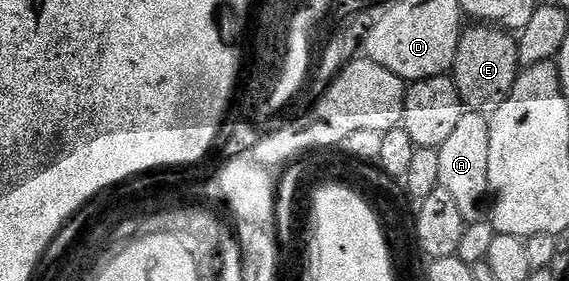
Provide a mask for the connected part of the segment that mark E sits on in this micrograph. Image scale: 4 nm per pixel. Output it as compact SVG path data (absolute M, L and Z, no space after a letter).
M493 26L469 27L462 31L451 75L466 109L488 118L495 110L499 110L499 106L503 106L517 81L517 41L508 31Z

